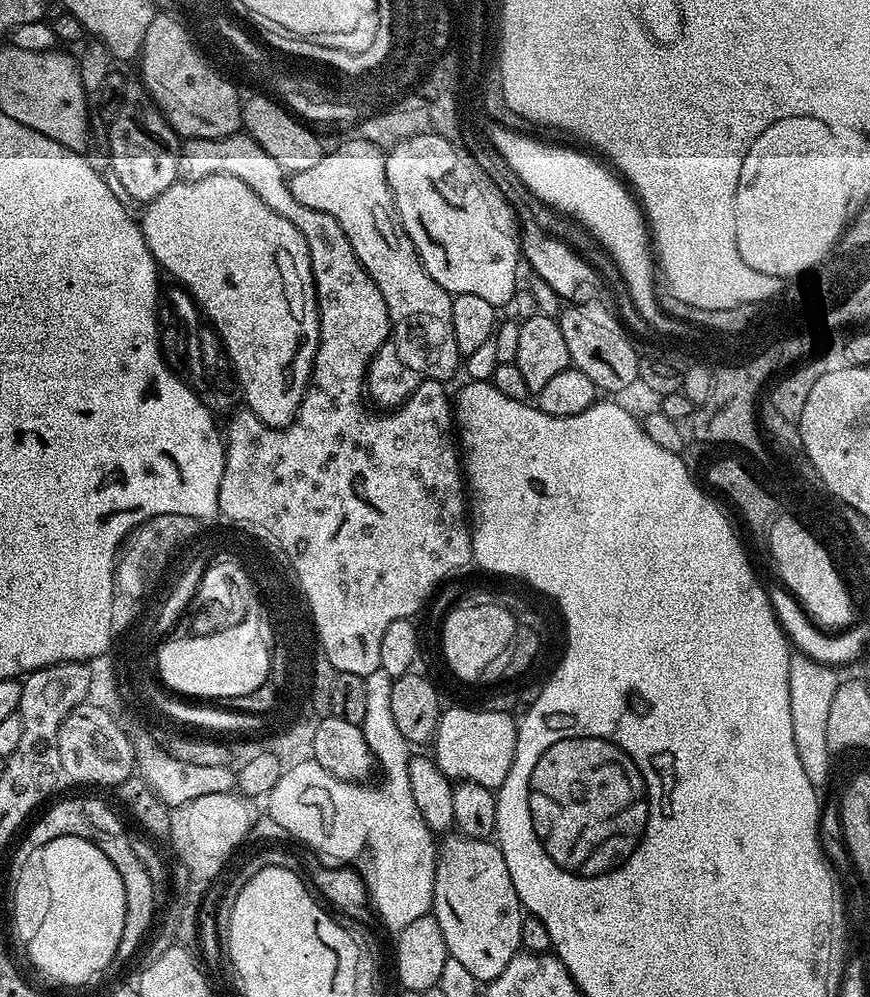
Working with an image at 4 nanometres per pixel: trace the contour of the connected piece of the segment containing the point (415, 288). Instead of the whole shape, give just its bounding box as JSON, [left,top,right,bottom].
[288,140,462,410]

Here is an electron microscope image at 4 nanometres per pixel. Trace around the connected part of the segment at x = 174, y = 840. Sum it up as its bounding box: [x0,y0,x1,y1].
[169,791,256,951]

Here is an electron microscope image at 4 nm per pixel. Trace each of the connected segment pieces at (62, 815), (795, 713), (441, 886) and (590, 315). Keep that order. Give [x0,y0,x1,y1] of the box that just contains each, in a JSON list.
[[14,796,156,962],[790,654,841,786],[431,834,526,980],[558,298,641,394]]

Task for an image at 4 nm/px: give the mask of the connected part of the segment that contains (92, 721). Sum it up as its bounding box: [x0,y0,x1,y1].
[58,703,135,788]

